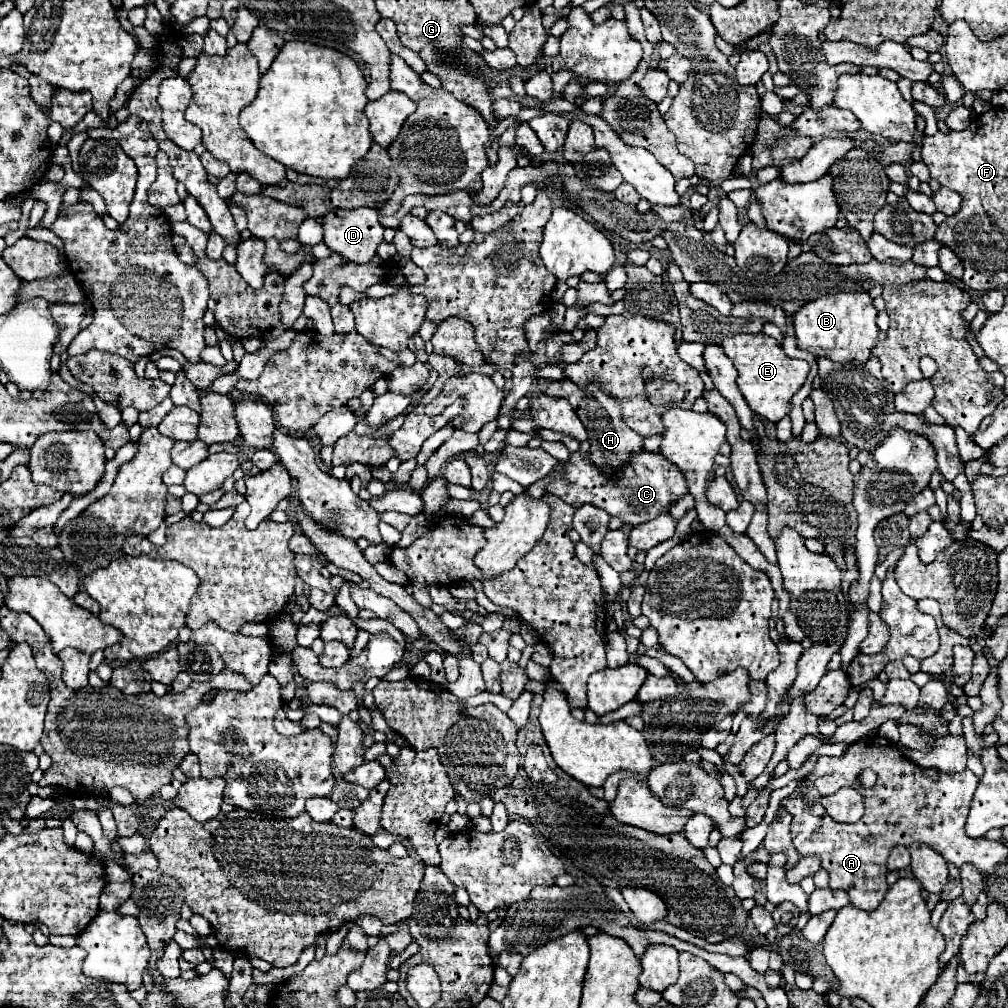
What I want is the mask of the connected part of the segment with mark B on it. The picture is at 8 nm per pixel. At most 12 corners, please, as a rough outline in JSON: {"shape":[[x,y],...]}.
{"shape":[[868,293],[814,299],[794,315],[798,345],[866,363],[878,341]]}

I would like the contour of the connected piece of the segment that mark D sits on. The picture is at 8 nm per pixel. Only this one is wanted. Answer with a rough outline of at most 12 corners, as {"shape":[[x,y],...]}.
{"shape":[[372,207],[334,209],[322,217],[324,243],[366,263],[384,241]]}

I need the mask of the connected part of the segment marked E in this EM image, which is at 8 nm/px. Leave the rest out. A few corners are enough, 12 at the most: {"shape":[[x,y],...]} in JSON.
{"shape":[[764,333],[726,337],[738,389],[772,423],[810,373]]}

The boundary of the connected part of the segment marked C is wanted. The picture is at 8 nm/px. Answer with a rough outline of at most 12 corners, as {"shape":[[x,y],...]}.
{"shape":[[588,453],[548,473],[548,493],[628,527],[688,493],[660,453],[632,453],[604,477]]}

